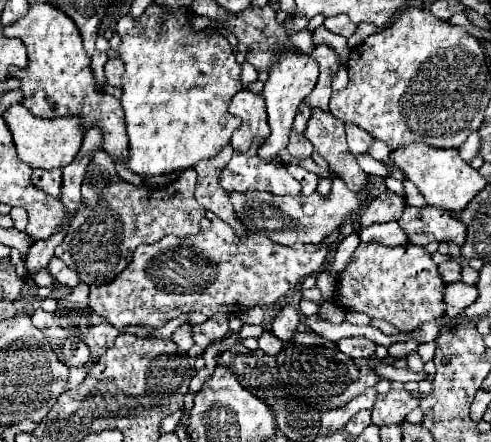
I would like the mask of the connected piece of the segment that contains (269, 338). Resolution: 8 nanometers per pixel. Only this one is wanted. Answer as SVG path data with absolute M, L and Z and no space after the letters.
M264 332L258 338L258 346L260 346L260 350L264 350L266 354L272 354L272 356L276 356L284 348L284 344L274 334L270 334L270 332Z

